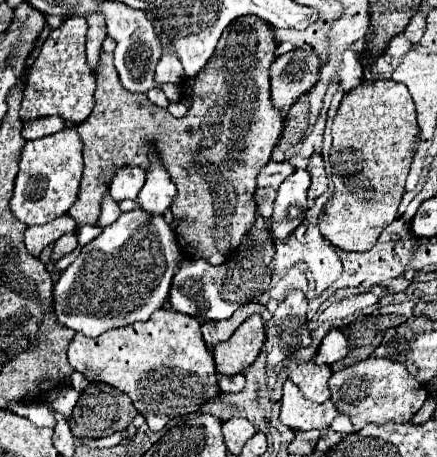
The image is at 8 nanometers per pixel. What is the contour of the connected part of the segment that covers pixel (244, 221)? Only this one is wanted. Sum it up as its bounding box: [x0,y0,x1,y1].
[69,16,283,266]

